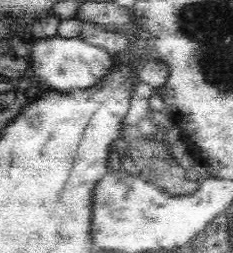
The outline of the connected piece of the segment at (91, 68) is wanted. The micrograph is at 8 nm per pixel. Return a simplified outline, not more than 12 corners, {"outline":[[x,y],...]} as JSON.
{"outline":[[81,39],[32,42],[41,86],[64,93],[110,76],[114,59]]}

